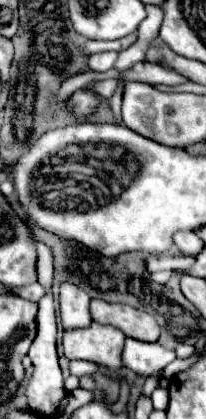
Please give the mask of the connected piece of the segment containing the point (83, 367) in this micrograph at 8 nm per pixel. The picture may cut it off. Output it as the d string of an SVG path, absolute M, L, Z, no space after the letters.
M73 360L69 365L70 374L81 377L88 374L94 374L98 366L89 361Z

